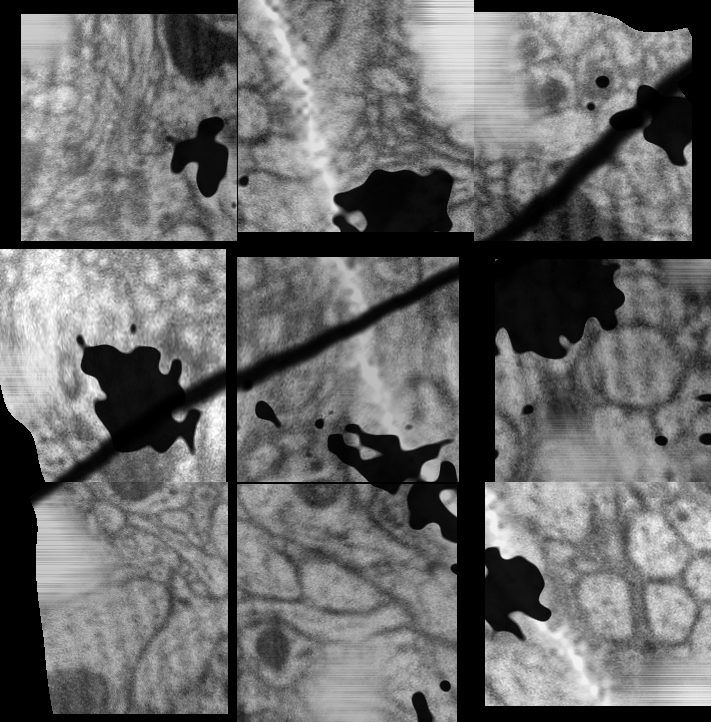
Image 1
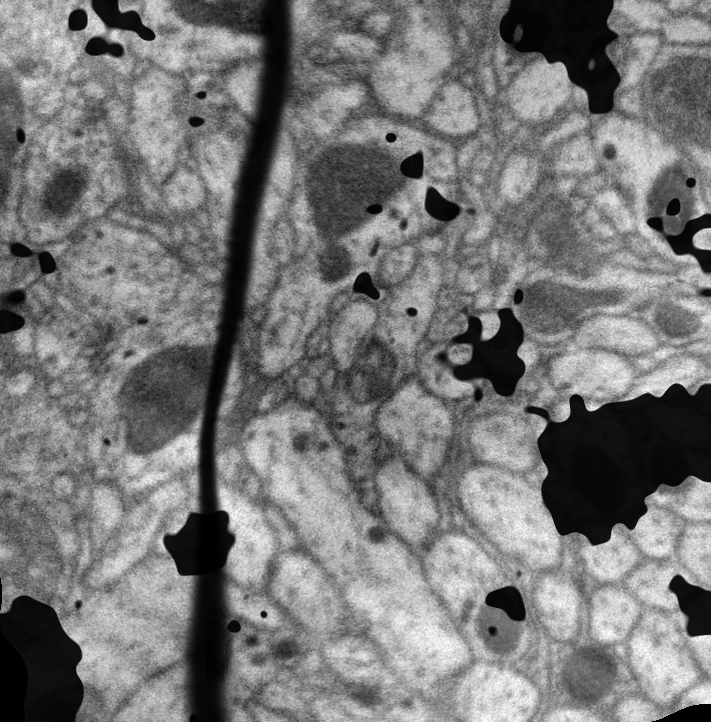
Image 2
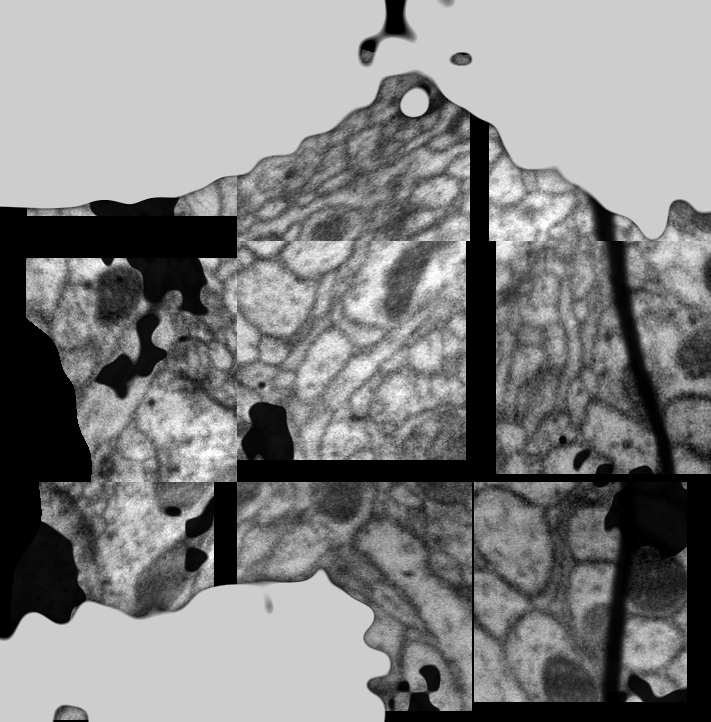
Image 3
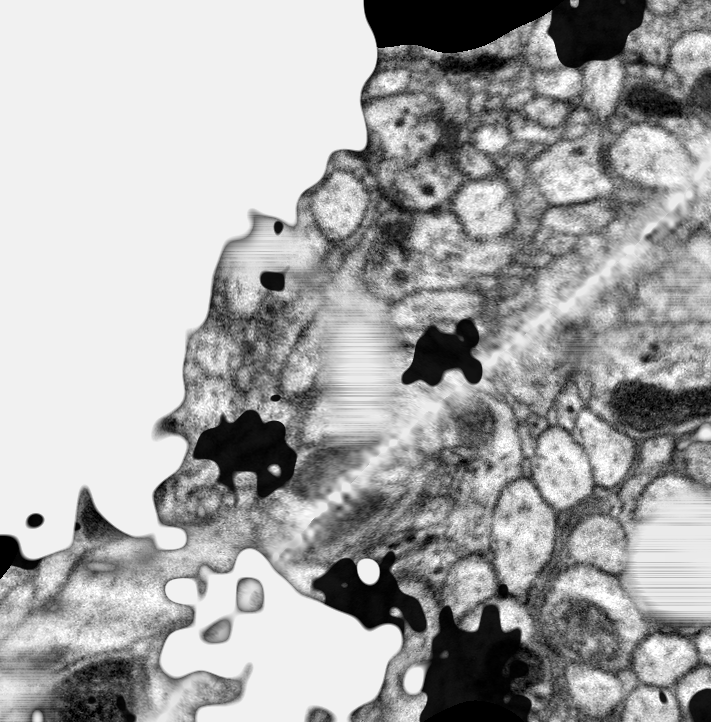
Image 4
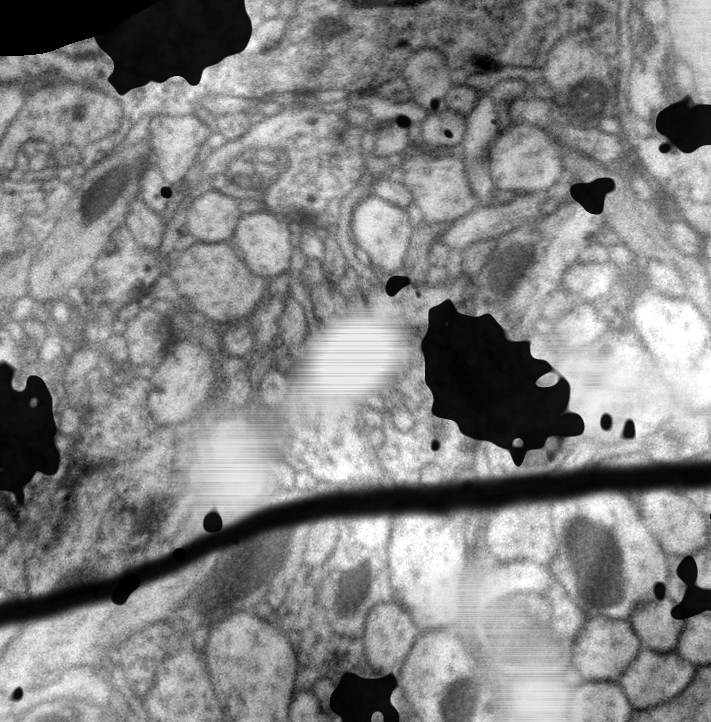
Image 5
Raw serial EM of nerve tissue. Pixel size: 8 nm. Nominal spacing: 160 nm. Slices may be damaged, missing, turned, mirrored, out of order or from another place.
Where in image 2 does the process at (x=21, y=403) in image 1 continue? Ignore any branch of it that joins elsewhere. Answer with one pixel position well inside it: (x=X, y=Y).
(x=60, y=341)

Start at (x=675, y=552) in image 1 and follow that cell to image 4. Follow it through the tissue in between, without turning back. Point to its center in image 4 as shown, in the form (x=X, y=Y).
(x=658, y=661)

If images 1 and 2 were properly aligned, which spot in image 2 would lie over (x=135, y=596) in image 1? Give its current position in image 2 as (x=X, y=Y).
(x=141, y=605)

